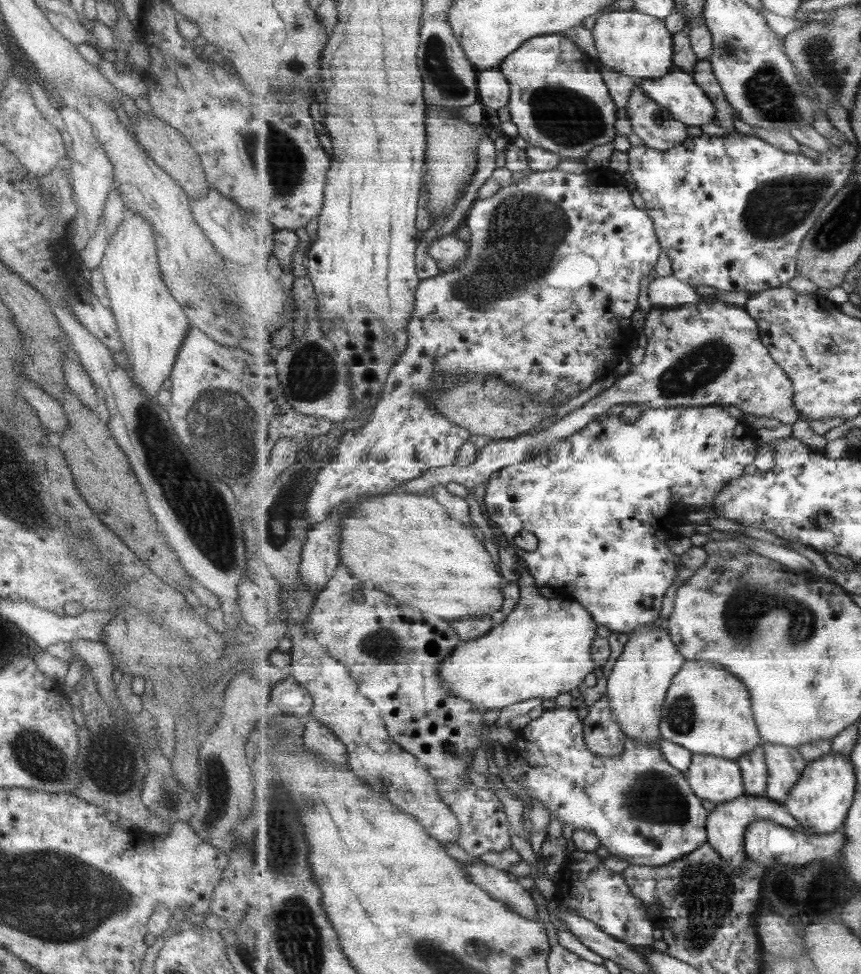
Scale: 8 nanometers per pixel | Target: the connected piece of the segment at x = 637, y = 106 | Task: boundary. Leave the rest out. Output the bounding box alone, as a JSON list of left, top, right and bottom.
[627,86,690,150]

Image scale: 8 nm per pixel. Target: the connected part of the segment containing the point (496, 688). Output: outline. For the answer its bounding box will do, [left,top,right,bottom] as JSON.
[441,560,598,710]

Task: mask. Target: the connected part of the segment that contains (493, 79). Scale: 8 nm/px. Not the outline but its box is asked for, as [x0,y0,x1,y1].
[478,69,510,118]

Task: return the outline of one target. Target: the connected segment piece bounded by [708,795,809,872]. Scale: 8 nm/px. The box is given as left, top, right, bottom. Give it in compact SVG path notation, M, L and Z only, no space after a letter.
M743 795L739 799L729 801L728 803L717 804L715 809L708 813L708 841L717 852L721 853L724 860L727 860L736 869L736 872L744 872L744 868L746 868L746 862L749 859L745 846L746 832L748 831L748 826L757 820L773 821L779 825L784 825L784 828L809 834L807 830L804 830L797 823L797 818L793 817L786 805L779 804L766 795Z

